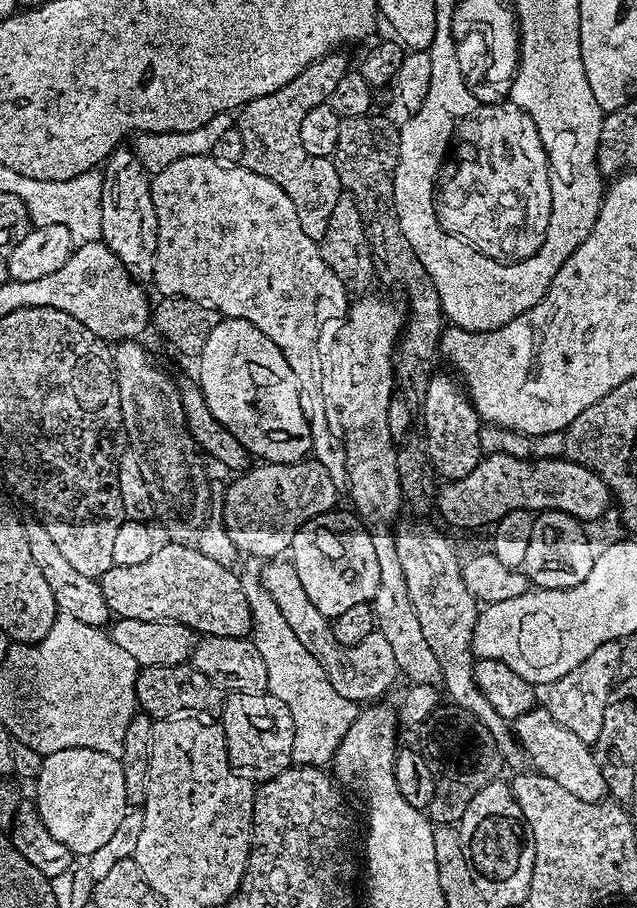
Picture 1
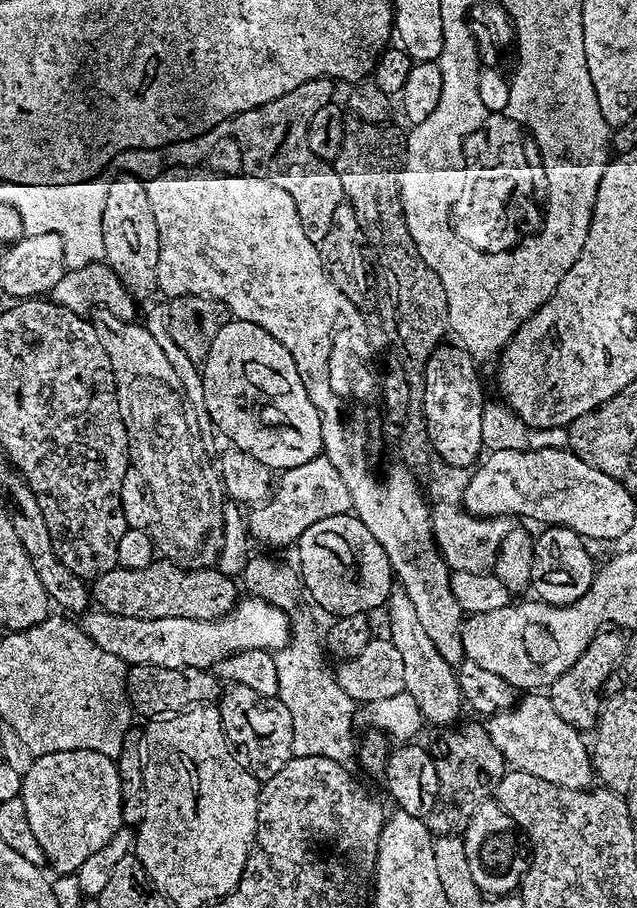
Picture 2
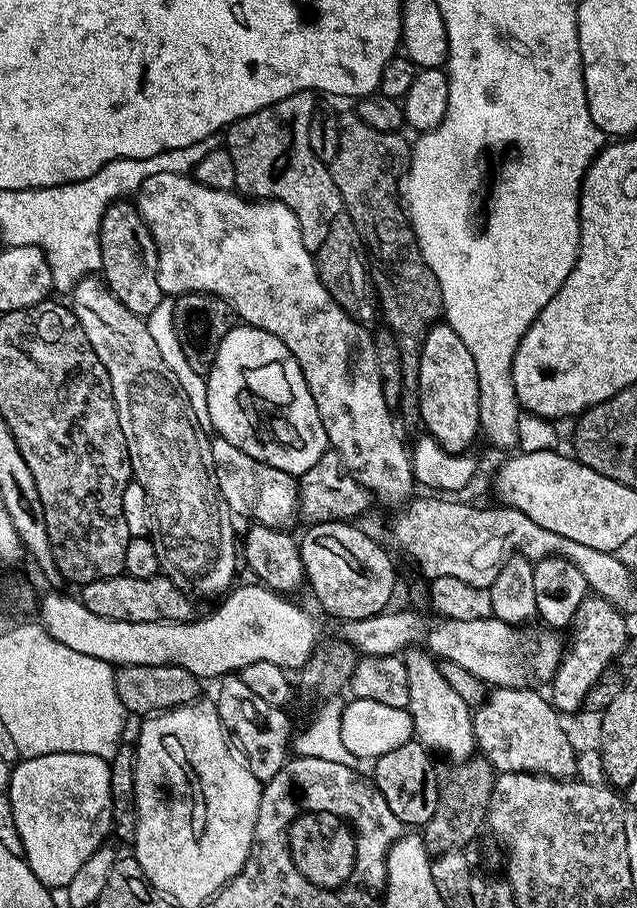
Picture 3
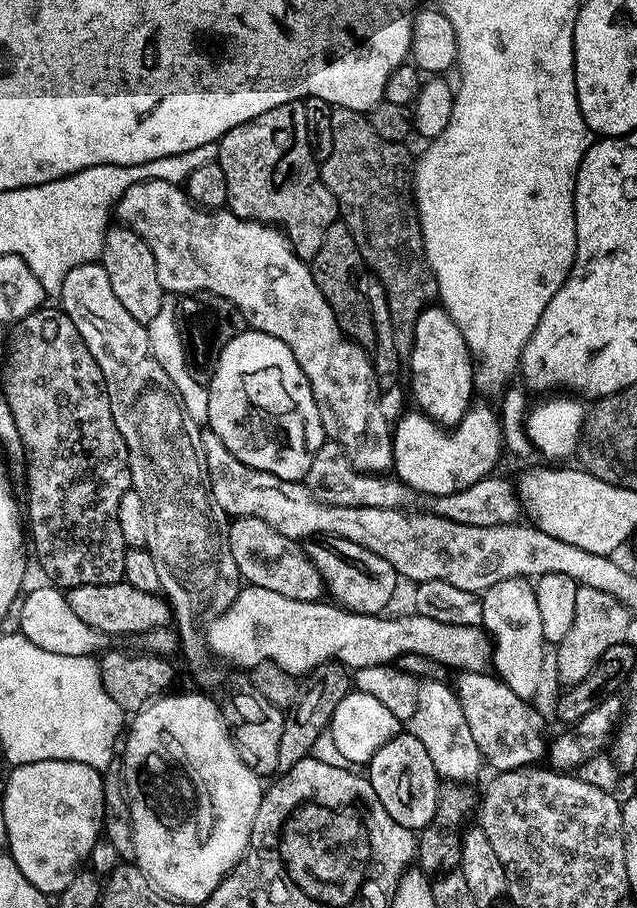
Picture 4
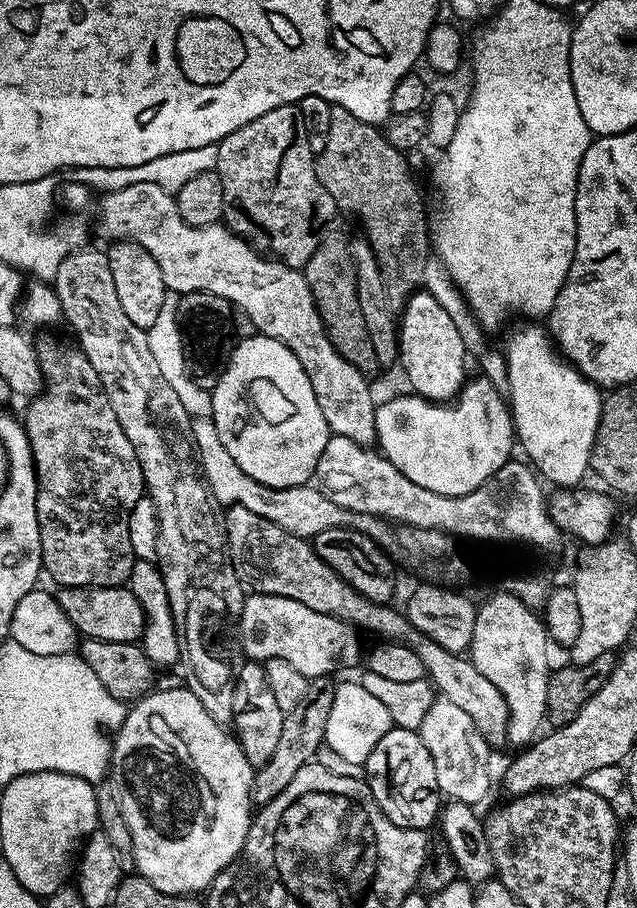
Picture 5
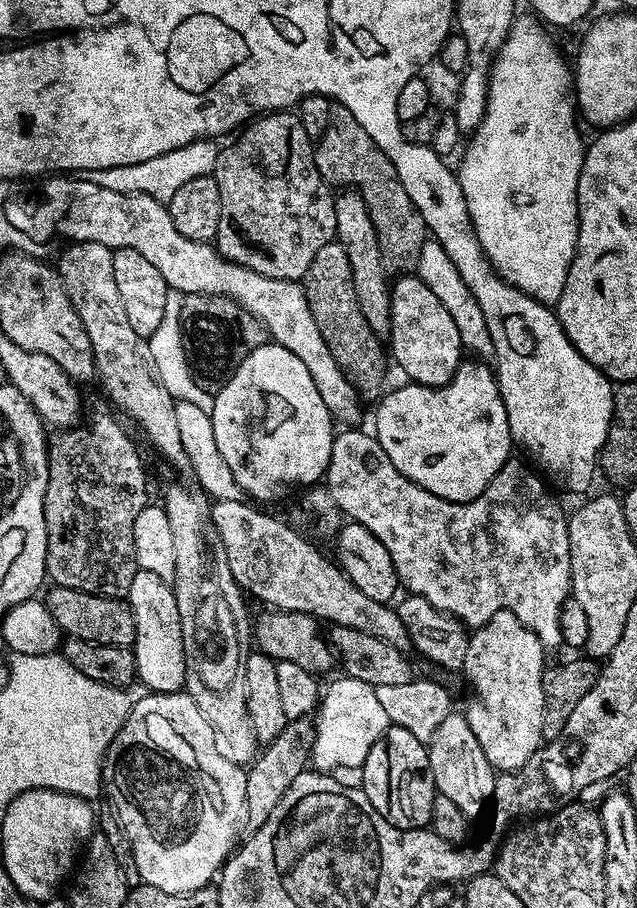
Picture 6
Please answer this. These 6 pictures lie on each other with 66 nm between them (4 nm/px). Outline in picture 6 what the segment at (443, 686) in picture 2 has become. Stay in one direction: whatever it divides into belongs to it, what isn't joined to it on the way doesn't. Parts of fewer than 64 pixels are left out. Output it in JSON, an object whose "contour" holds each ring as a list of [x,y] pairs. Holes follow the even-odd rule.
{"contour":[[[449,714],[445,718],[427,745],[430,770],[434,774],[437,793],[450,798],[450,802],[454,802],[462,814],[476,818],[483,808],[485,811],[489,807],[495,797],[497,773],[486,754],[482,754],[482,746],[478,746],[478,738],[474,738],[474,730],[470,730],[467,715],[456,715]]]}

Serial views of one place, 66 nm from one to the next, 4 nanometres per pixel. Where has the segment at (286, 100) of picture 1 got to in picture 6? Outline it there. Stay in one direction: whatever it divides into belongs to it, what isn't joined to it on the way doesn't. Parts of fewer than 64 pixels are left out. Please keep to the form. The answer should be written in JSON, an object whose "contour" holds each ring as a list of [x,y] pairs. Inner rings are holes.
{"contour":[[[292,110],[261,114],[243,129],[244,141],[215,153],[214,175],[222,197],[222,218],[218,222],[214,247],[224,259],[246,266],[266,278],[303,281],[314,254],[336,239],[334,192],[324,183],[314,162],[314,142],[302,130],[299,115]]]}

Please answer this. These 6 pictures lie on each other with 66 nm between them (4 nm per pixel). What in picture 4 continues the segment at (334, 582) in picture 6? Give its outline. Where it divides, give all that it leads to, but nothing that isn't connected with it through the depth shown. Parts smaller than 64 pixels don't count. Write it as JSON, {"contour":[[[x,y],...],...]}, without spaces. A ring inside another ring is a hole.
{"contour":[[[235,517],[228,533],[234,562],[238,562],[240,575],[248,584],[262,586],[262,590],[274,590],[274,594],[282,594],[298,602],[320,600],[325,595],[324,580],[307,551],[297,541],[286,538],[286,534],[278,534],[278,530],[262,522],[262,518]],[[460,672],[454,680],[454,691],[460,699],[462,714],[466,714],[466,723],[470,726],[470,734],[474,737],[483,763],[492,767],[496,772],[513,772],[515,768],[526,768],[536,766],[545,759],[546,740],[540,735],[544,732],[544,720],[531,707],[529,701],[522,699],[510,686],[506,686],[503,680],[495,674],[482,672]]]}

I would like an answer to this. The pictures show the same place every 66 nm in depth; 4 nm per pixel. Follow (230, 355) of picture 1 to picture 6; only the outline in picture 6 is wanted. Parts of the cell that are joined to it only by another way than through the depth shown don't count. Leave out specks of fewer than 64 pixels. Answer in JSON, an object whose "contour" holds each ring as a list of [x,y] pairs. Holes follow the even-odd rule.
{"contour":[[[265,342],[254,349],[236,368],[232,369],[228,377],[230,377],[229,380],[225,384],[221,383],[215,393],[211,418],[214,426],[214,442],[218,442],[218,451],[222,453],[222,458],[226,458],[226,466],[230,466],[230,474],[236,485],[240,487],[241,493],[253,501],[264,502],[260,500],[282,499],[291,488],[297,487],[296,489],[299,489],[301,486],[319,485],[324,479],[324,473],[327,472],[330,462],[334,421],[332,415],[326,410],[326,402],[322,402],[322,394],[318,394],[318,386],[314,386],[314,378],[310,378],[310,370],[306,370],[304,363],[297,356],[286,352],[281,344]]]}

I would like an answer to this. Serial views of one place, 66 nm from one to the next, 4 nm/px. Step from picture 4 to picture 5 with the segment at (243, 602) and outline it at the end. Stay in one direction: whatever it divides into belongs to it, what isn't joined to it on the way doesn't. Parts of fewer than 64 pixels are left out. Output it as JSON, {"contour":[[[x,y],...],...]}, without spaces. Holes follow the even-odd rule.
{"contour":[[[252,594],[245,599],[244,609],[240,611],[240,648],[247,659],[252,662],[263,662],[270,658],[282,658],[290,662],[298,674],[315,678],[332,676],[335,668],[352,668],[361,663],[360,640],[357,629],[330,614],[318,614],[302,602],[290,598]]]}

